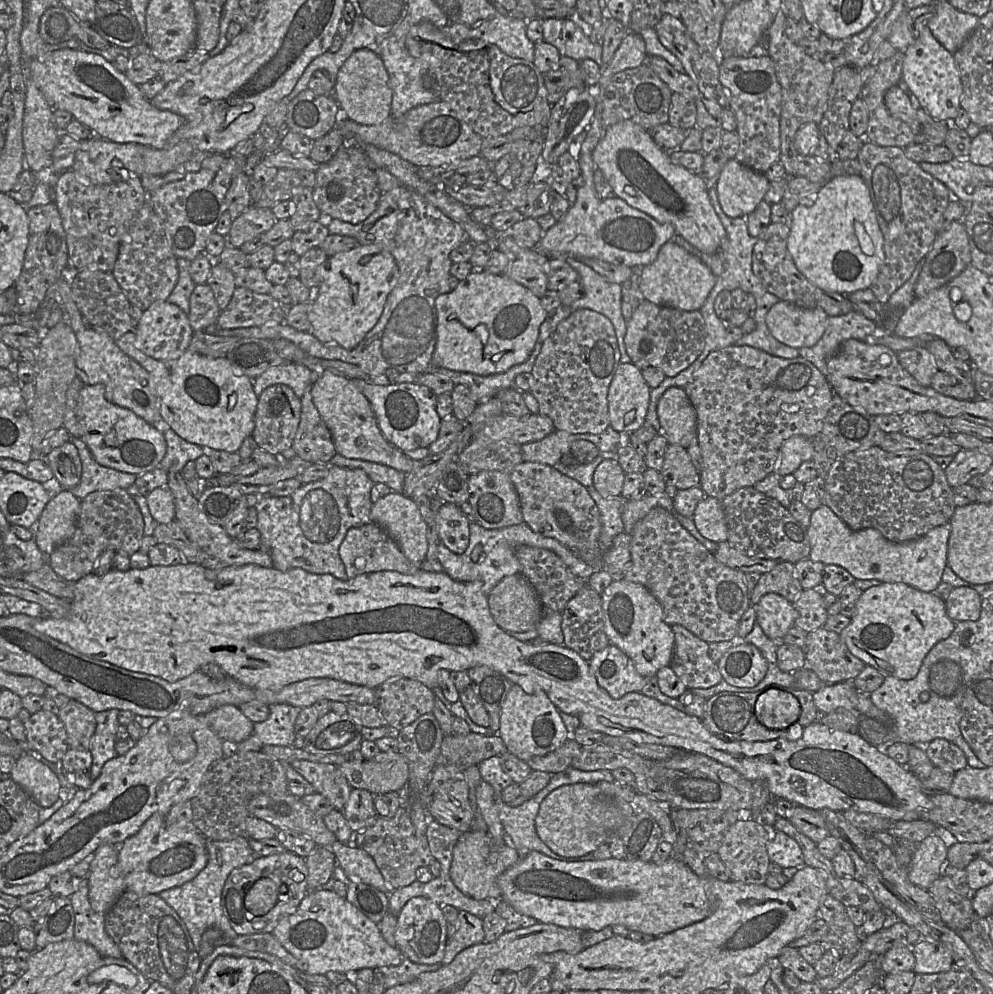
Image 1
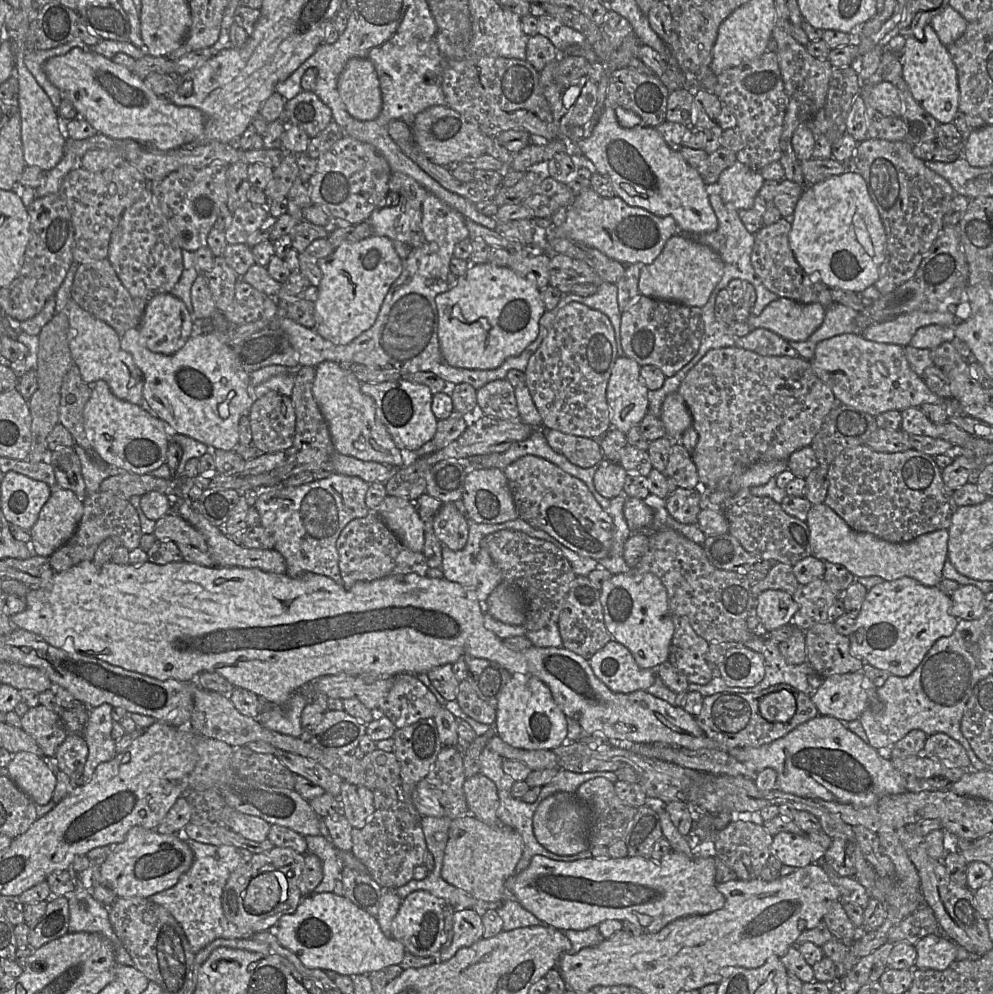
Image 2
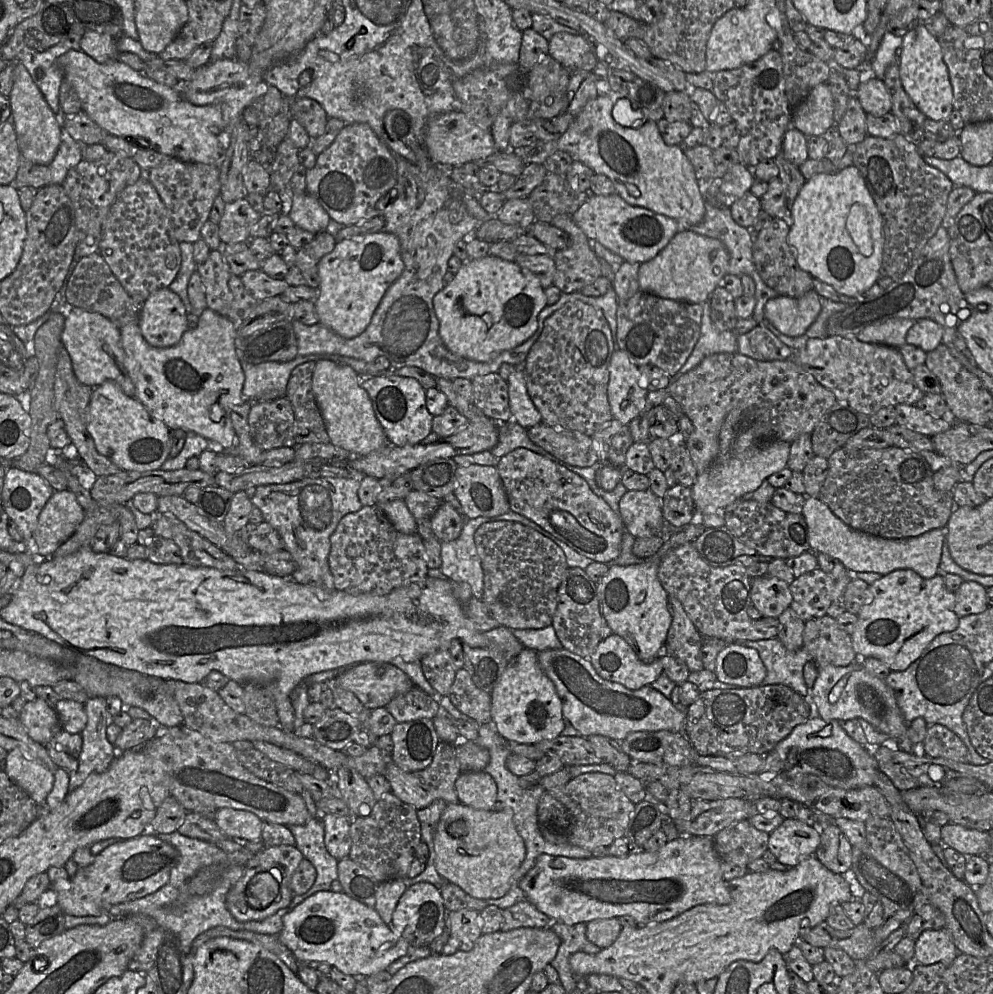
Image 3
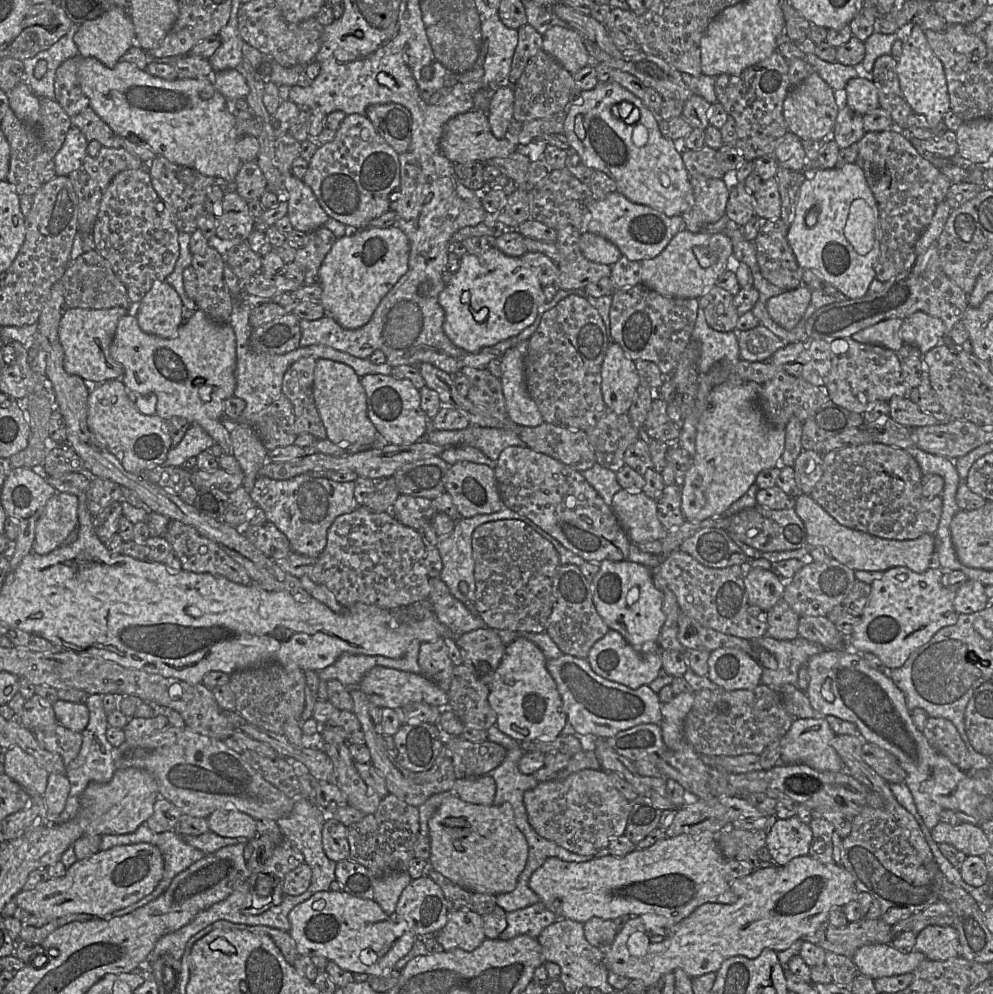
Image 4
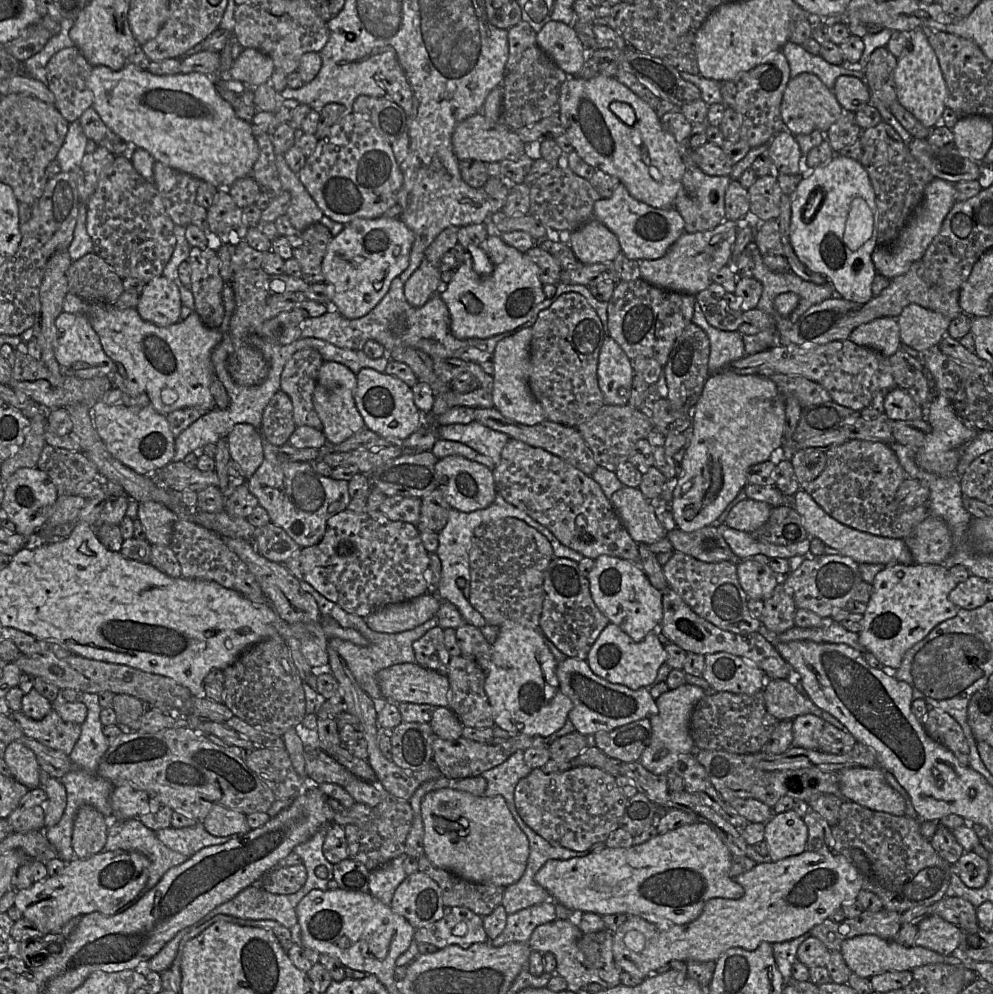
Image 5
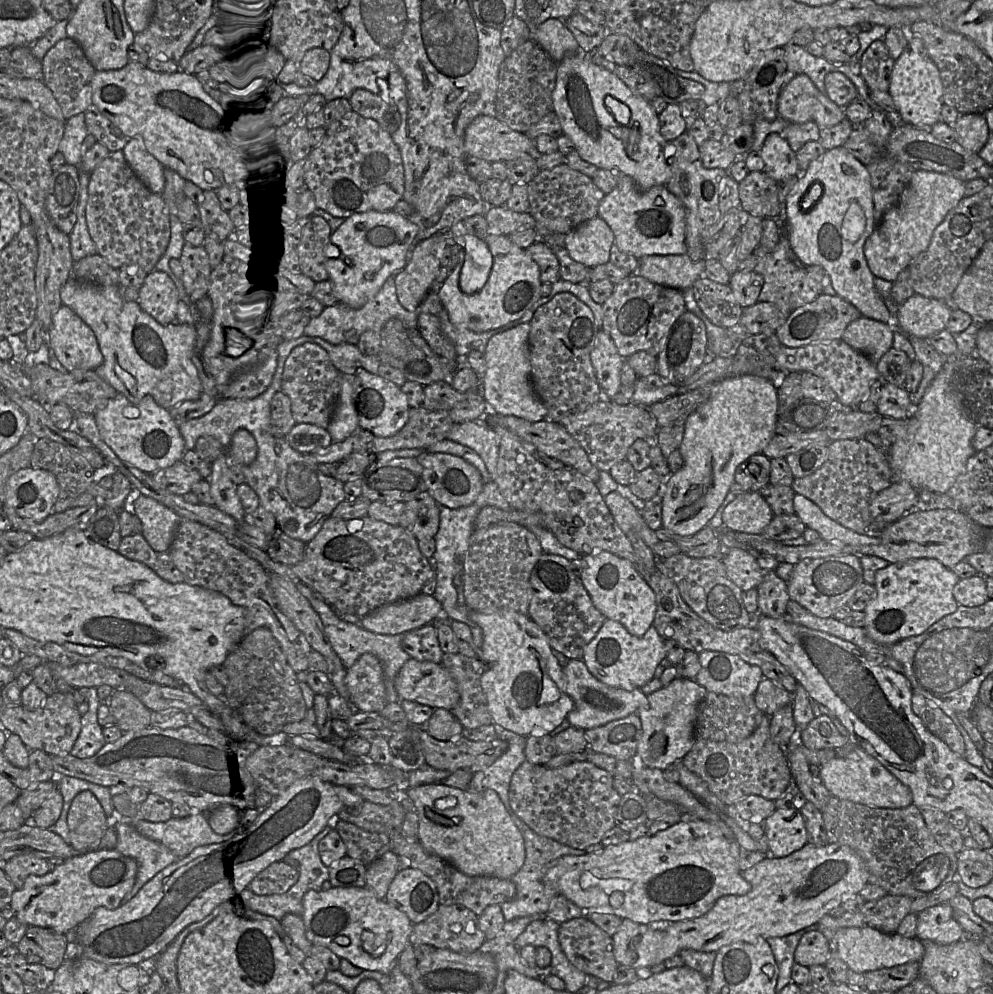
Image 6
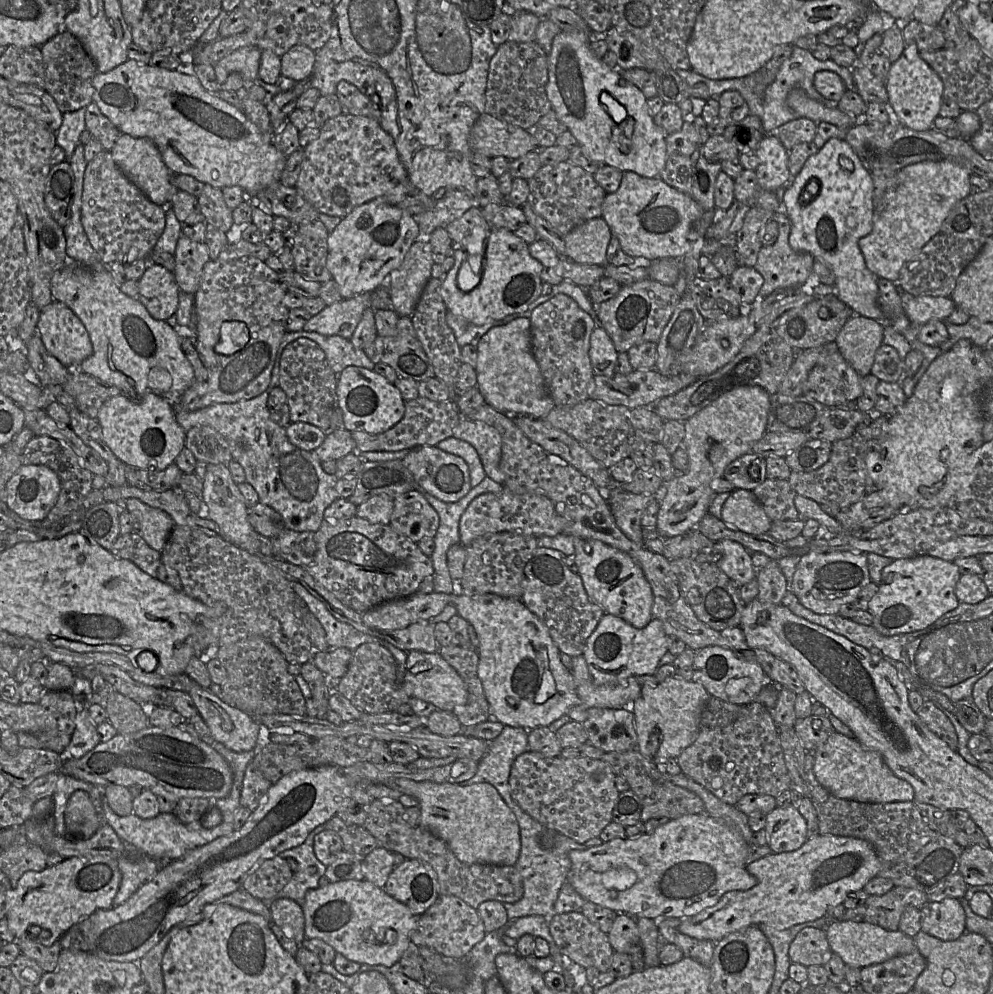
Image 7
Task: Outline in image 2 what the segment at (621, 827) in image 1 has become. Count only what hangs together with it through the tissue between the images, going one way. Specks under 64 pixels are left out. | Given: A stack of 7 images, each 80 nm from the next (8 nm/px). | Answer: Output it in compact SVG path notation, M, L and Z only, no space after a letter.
M557 792L544 799L535 811L533 831L538 842L548 851L561 855L575 855L589 849L587 840L588 813L573 793Z

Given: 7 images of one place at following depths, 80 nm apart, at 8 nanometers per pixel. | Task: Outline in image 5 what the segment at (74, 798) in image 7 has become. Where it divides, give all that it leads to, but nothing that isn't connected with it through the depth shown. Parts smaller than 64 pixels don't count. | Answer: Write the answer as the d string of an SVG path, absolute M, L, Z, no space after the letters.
M82 805L74 818L72 846L77 858L84 859L104 850L111 821L90 805Z

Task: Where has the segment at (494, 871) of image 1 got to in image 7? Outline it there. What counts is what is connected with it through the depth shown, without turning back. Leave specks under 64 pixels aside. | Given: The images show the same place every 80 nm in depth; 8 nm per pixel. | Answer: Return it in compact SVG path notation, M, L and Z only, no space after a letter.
M395 779L384 785L415 798L420 808L420 826L443 840L461 862L515 866L521 851L520 828L515 815L491 784L461 786Z

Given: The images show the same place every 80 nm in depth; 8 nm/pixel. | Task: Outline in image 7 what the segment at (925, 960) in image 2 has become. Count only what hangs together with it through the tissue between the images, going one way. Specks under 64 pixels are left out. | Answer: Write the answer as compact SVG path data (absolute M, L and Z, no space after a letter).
M947 897L927 902L920 911L921 930L931 936L952 941L966 932L966 918L960 899Z

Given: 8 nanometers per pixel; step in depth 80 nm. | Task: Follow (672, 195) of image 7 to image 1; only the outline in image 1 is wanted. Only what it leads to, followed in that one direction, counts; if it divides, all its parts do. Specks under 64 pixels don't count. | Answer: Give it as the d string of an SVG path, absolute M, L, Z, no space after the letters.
M599 86L590 87L595 87L596 109L587 137L578 151L578 161L585 183L578 190L577 199L567 214L543 233L537 247L550 257L597 258L612 264L644 267L656 260L660 248L677 233L671 223L659 223L617 196L604 199L598 195L594 184L596 165L593 151L607 127L602 117L602 89Z

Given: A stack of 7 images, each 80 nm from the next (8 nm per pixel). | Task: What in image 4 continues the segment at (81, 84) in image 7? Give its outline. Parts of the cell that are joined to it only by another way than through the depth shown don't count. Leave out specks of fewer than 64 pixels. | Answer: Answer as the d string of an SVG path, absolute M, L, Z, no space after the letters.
M79 55L64 61L55 74L55 100L69 117L78 115L89 106L89 99L84 94L78 77L81 58L83 57Z

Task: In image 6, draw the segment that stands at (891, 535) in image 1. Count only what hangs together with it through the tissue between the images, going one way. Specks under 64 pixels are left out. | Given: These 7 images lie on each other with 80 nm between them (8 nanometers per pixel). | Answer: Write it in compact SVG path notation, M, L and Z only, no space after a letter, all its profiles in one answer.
M856 438L832 441L829 445L826 462L814 473L795 478L792 488L795 493L801 494L816 503L828 517L841 525L864 535L880 537L890 523L874 519L870 514L869 507L874 497L894 482L894 475L886 450L877 448L864 438Z

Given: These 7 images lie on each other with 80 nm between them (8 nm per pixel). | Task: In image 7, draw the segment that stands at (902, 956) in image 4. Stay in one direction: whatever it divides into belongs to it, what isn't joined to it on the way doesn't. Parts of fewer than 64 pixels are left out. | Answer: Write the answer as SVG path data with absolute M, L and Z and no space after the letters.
M831 921L825 932L831 951L838 954L846 965L856 968L882 963L917 949L914 938L900 930L890 931L868 922Z

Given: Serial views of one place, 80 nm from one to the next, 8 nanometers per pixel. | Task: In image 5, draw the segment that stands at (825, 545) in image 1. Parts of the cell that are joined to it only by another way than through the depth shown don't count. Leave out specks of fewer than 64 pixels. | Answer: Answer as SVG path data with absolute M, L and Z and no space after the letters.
M803 489L792 498L792 506L801 516L808 537L820 539L826 546L837 554L847 556L857 563L881 563L885 565L911 565L914 560L911 551L902 538L877 536L868 532L854 529L837 521L827 514L815 500Z

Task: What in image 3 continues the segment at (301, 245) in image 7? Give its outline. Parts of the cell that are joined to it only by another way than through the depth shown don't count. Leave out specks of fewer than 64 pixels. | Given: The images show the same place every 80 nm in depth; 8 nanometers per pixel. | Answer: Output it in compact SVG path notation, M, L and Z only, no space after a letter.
M322 231L317 233L309 244L297 251L296 267L301 270L307 286L319 288L318 264L325 255L334 250L336 243L335 237L327 231Z

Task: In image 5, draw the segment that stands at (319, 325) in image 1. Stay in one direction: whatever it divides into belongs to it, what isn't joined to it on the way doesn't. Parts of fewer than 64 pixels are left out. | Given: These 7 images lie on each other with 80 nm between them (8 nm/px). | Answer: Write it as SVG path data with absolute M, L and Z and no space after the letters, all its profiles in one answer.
M385 216L374 219L359 218L344 225L344 229L327 246L322 272L332 308L348 319L357 319L374 309L387 294L392 280L407 269L414 234L402 220Z

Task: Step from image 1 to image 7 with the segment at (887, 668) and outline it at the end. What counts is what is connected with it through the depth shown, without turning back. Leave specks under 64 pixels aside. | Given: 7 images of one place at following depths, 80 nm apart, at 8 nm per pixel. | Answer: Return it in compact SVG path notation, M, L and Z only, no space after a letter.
M932 556L893 560L891 564L882 569L878 591L868 605L867 610L873 617L872 626L885 636L911 633L927 628L959 605L960 601L955 595L955 586L960 576L955 563Z

